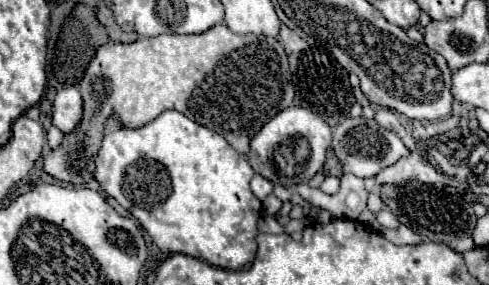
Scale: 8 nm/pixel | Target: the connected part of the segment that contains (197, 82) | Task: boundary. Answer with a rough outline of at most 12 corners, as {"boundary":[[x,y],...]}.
{"boundary":[[235,35],[101,45],[81,123],[43,159],[95,177],[109,117],[175,109],[237,153],[295,97],[283,45]]}

